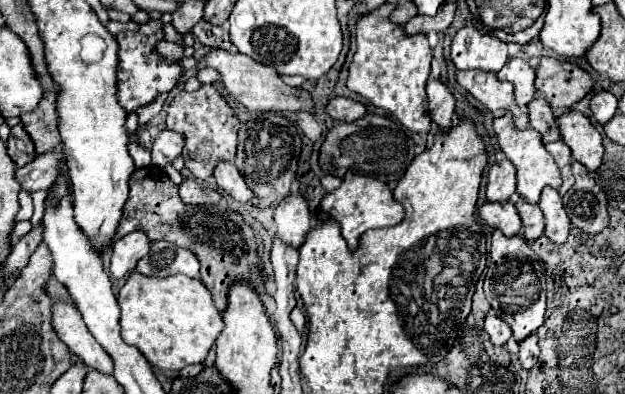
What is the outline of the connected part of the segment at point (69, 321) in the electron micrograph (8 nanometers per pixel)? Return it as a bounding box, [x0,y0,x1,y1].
[52,303,114,375]

